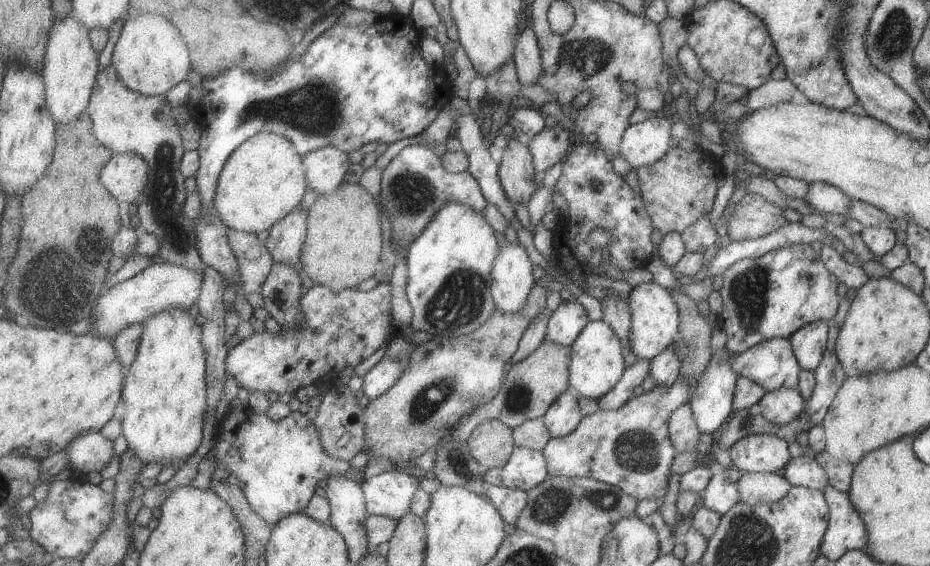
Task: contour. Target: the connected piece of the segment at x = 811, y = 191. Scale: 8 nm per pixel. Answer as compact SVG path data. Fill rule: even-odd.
M821 181L808 183L804 199L819 214L841 214L846 218L848 216L851 199L836 186Z

